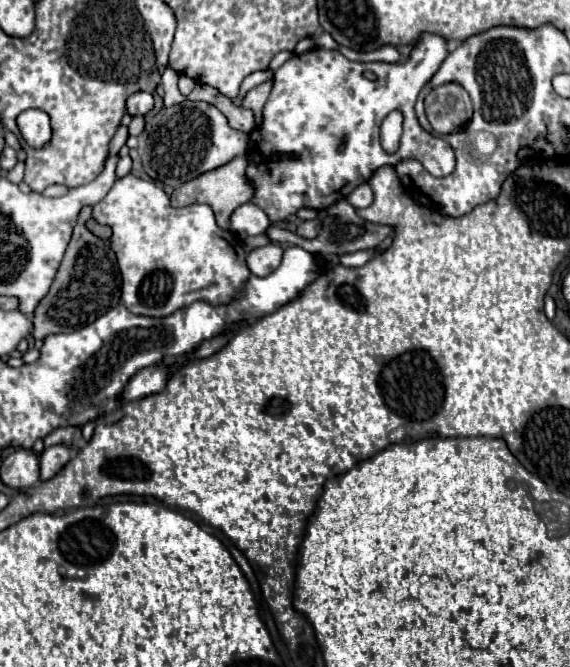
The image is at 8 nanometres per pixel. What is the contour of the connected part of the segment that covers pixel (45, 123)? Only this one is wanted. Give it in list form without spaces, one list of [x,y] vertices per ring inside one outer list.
[[[25,110],[17,118],[17,126],[27,140],[29,146],[33,148],[43,148],[49,144],[51,138],[51,126],[49,126],[49,116],[41,110]]]

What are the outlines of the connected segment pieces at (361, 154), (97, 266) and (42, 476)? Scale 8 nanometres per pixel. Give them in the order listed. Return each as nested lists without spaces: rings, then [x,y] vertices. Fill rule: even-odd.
[[[423,34],[417,40],[409,60],[401,64],[387,64],[387,62],[353,62],[347,60],[337,50],[313,48],[301,56],[289,58],[273,78],[273,90],[263,110],[263,124],[259,130],[249,134],[249,168],[247,176],[257,184],[253,204],[257,204],[273,222],[285,220],[287,216],[295,214],[299,208],[329,208],[331,204],[345,200],[359,184],[367,182],[371,174],[385,164],[395,166],[403,158],[411,160],[425,160],[427,158],[427,172],[433,176],[449,176],[455,170],[453,162],[453,148],[443,138],[429,134],[417,120],[415,102],[423,86],[433,78],[439,70],[441,62],[447,58],[447,42],[437,34]],[[367,74],[375,74],[377,80],[369,80]],[[391,112],[403,112],[403,133],[400,138],[399,150],[389,154],[379,144],[379,126],[381,120]],[[341,138],[345,138],[345,150],[337,152]],[[273,154],[293,154],[295,160],[283,160],[273,164]]]
[[[87,206],[79,212],[71,242],[67,246],[59,272],[51,284],[51,290],[39,302],[39,306],[33,314],[33,338],[35,340],[43,340],[49,334],[79,330],[89,322],[89,312],[91,312],[91,322],[95,322],[99,316],[105,314],[105,302],[107,302],[107,310],[111,310],[119,304],[121,274],[117,268],[115,254],[111,252],[107,242],[97,238],[85,226],[85,222],[89,218],[91,218],[91,206]]]
[[[51,446],[45,448],[43,454],[39,456],[39,480],[51,480],[71,458],[69,450],[65,446]]]

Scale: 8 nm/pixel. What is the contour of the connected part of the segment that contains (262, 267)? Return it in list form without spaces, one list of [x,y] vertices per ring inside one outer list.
[[[273,242],[267,246],[255,248],[246,258],[250,271],[259,277],[265,277],[267,272],[273,272],[279,266],[279,258],[283,256],[283,252],[277,252],[277,250],[281,250],[281,246]]]

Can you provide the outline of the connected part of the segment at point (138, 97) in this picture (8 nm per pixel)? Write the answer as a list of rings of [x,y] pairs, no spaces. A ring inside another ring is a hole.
[[[137,92],[127,98],[127,114],[129,116],[145,116],[153,110],[153,96],[147,92]]]

